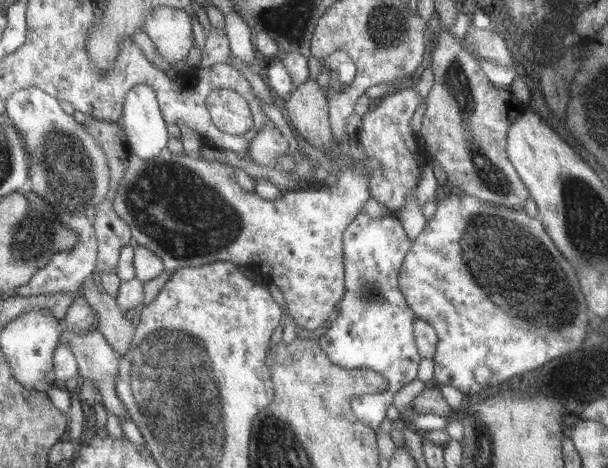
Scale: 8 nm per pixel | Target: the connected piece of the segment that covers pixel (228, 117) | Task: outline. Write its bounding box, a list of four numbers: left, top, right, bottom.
[206,89,253,136]

